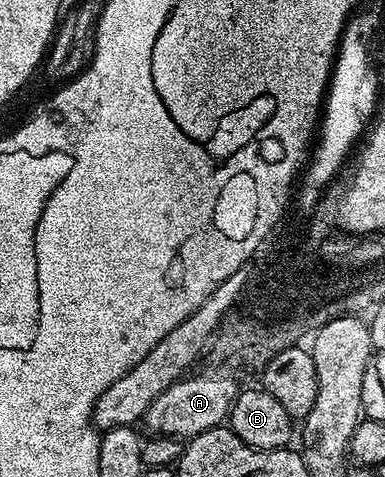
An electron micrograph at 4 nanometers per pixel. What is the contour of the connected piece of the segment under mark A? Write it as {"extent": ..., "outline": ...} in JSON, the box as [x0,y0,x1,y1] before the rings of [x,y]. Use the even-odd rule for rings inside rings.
{"extent":[142,374,232,438],"outline":[[[195,374],[181,377],[147,408],[142,417],[153,435],[165,435],[173,438],[191,438],[198,433],[219,427],[228,417],[224,412],[228,398],[232,394],[232,384],[220,378],[197,378]]]}

